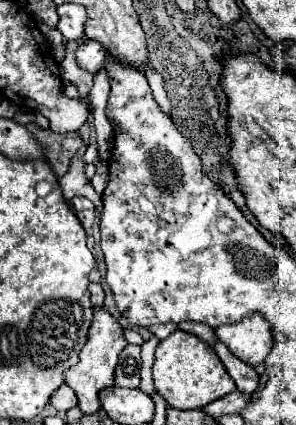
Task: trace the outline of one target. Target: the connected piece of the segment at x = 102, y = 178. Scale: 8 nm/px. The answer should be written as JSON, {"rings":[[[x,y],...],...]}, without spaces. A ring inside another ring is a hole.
{"rings":[[[98,161],[94,162],[96,166],[96,174],[91,179],[91,183],[97,193],[102,194],[104,189],[109,183],[109,168],[108,164],[104,164]]]}

